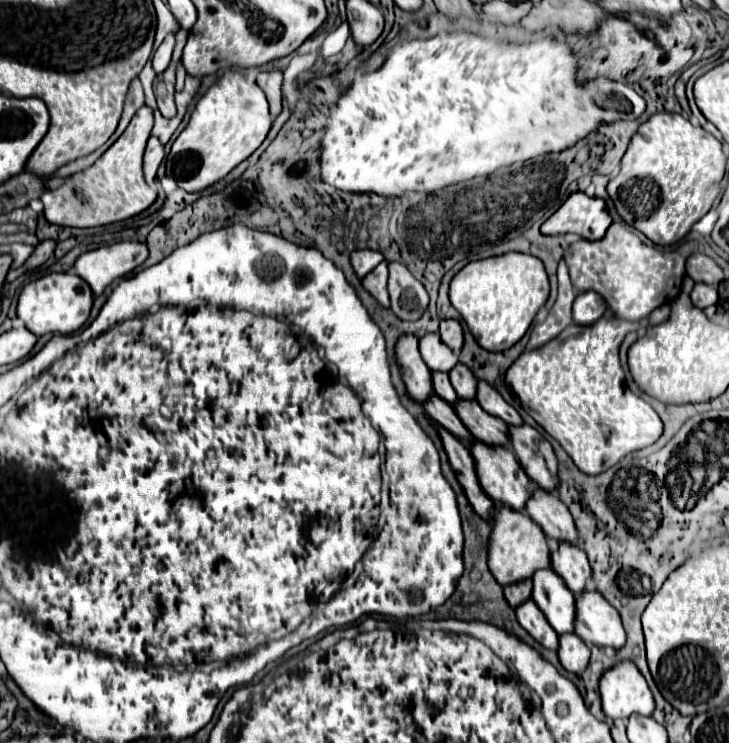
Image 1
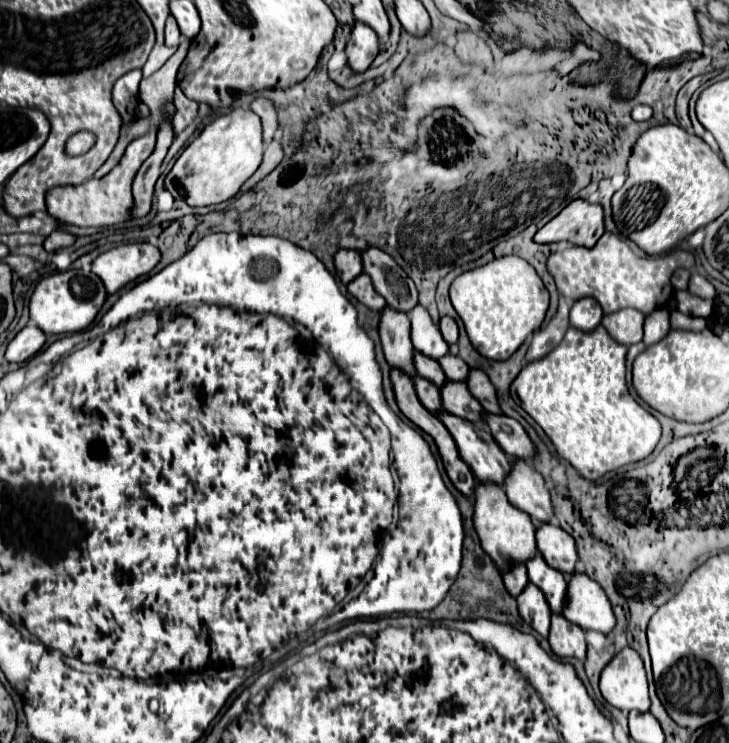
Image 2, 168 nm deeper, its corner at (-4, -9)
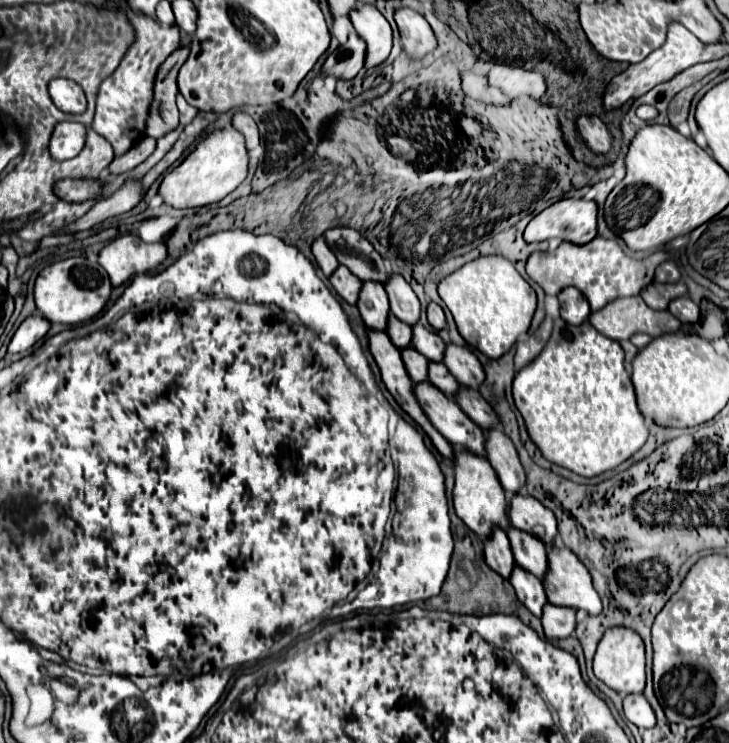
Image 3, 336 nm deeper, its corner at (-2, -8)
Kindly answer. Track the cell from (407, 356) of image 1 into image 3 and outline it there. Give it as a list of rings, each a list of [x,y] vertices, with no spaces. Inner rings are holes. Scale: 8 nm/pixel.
[[[362,281],[362,293],[358,293],[356,307],[368,327],[378,331],[386,329],[390,305],[382,285],[374,285],[374,281]]]

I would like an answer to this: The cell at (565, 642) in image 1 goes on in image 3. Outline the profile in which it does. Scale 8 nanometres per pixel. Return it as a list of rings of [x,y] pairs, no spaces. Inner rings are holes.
[[[546,603],[542,609],[542,627],[548,639],[562,639],[562,637],[570,637],[576,629],[576,617],[574,617],[574,609],[566,609],[560,605],[550,605]]]

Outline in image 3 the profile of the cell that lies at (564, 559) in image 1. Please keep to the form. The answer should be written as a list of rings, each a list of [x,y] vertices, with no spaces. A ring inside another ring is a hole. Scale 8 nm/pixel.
[[[518,493],[518,497],[510,499],[510,523],[516,529],[528,531],[542,539],[546,545],[552,545],[554,537],[558,535],[554,513],[530,495]]]

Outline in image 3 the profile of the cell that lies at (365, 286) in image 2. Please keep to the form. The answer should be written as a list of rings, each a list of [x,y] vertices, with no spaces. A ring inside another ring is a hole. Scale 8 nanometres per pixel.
[[[338,267],[330,277],[330,285],[336,289],[336,293],[350,305],[356,303],[358,299],[358,291],[362,287],[362,281],[358,277],[354,277],[346,267]]]

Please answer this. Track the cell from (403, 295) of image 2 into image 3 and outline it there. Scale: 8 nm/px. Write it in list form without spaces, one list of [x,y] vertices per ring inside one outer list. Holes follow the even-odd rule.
[[[332,227],[324,235],[332,253],[336,253],[338,263],[346,265],[362,281],[386,281],[390,269],[384,265],[384,259],[374,251],[374,247],[350,227]]]

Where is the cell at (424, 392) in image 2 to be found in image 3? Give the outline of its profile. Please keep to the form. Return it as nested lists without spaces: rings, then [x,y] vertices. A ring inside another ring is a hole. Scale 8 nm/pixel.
[[[400,349],[400,353],[402,353],[402,361],[404,361],[404,367],[406,367],[410,379],[414,383],[426,381],[428,379],[428,361],[426,361],[426,357],[422,357],[422,353],[418,353],[416,349]]]

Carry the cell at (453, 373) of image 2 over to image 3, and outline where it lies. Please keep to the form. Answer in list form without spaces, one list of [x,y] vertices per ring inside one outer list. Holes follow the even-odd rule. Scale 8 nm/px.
[[[412,325],[412,337],[414,337],[414,349],[418,349],[426,359],[430,361],[442,361],[446,343],[424,325]]]

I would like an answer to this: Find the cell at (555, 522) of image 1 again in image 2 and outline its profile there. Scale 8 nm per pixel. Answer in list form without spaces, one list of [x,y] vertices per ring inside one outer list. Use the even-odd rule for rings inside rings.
[[[512,462],[512,474],[504,484],[504,492],[512,506],[526,512],[530,518],[550,524],[554,522],[554,506],[542,476],[526,462]]]

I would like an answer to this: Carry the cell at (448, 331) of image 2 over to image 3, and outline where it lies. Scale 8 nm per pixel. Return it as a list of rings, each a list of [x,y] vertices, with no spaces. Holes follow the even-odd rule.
[[[428,303],[426,307],[426,317],[428,317],[428,323],[434,327],[434,329],[446,329],[446,319],[444,319],[444,311],[440,305],[436,303]]]

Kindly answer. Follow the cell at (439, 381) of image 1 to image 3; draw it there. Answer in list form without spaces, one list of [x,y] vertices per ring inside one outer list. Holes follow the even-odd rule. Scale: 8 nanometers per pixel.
[[[390,313],[390,325],[386,325],[386,333],[388,333],[390,341],[392,341],[398,349],[412,345],[412,329],[410,329],[410,325],[398,321],[392,313]]]

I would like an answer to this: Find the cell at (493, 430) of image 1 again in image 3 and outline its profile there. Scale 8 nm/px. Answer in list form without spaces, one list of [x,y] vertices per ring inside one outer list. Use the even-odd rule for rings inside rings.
[[[430,361],[428,363],[428,379],[432,385],[436,385],[440,391],[444,391],[448,397],[454,397],[460,383],[454,379],[454,375],[444,367],[444,363]]]

